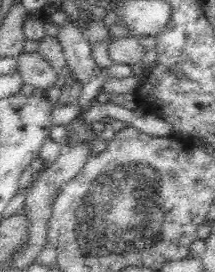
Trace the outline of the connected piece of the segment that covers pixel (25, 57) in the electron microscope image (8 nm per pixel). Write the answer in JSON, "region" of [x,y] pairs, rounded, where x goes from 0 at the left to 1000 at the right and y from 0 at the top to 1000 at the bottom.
{"region":[[[172,188],[98,195],[74,224],[84,265],[116,309],[140,309],[200,346],[251,316],[270,272]]]}

